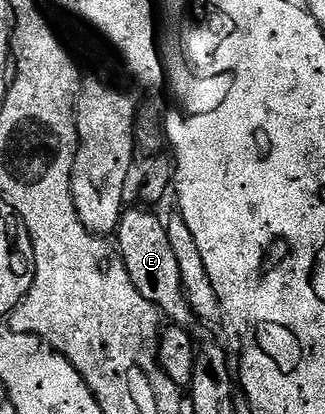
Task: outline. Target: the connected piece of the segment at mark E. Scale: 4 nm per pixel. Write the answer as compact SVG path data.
M129 207L122 212L115 234L116 252L127 267L127 275L131 275L131 283L135 283L135 291L139 291L139 295L143 295L147 303L154 305L161 312L162 318L180 325L182 329L192 330L193 321L195 322L193 305L185 292L179 259L175 259L175 247L169 238L166 222L161 222L153 214L155 212L148 208L138 208Z

